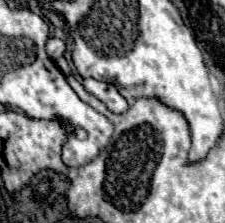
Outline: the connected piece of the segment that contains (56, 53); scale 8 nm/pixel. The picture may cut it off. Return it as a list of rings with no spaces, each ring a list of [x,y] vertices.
[[[49,39],[47,41],[47,53],[49,53],[49,57],[55,61],[55,59],[59,59],[61,55],[65,55],[65,41],[61,41],[61,39]]]

